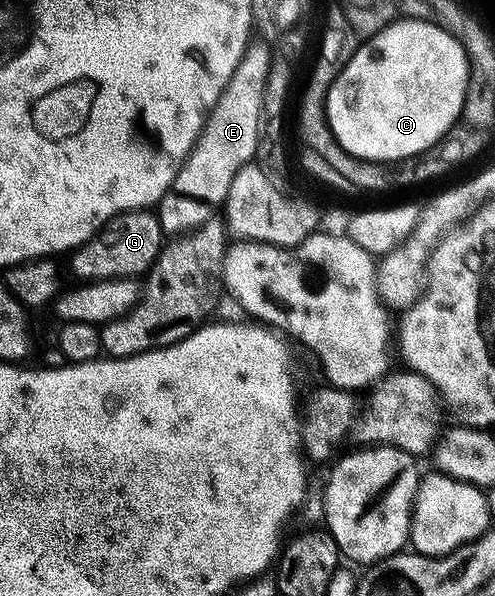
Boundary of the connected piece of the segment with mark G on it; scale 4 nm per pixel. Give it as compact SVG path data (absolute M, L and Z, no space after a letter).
M154 210L127 211L111 220L98 235L70 256L71 271L84 284L100 283L106 279L139 279L154 267L164 246L161 221Z

